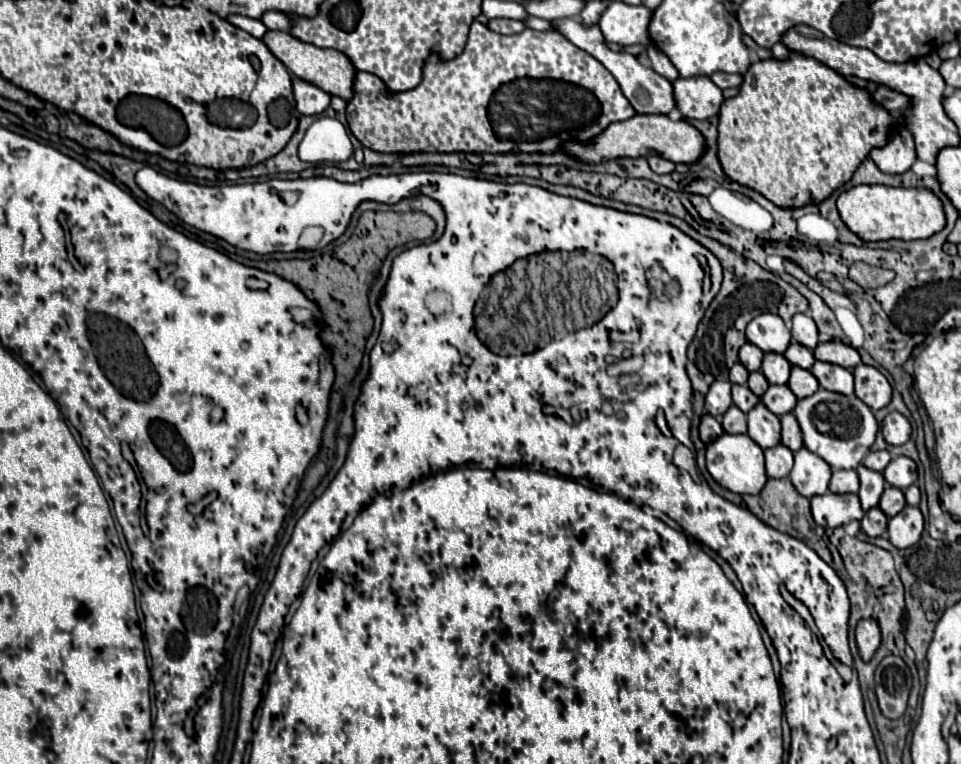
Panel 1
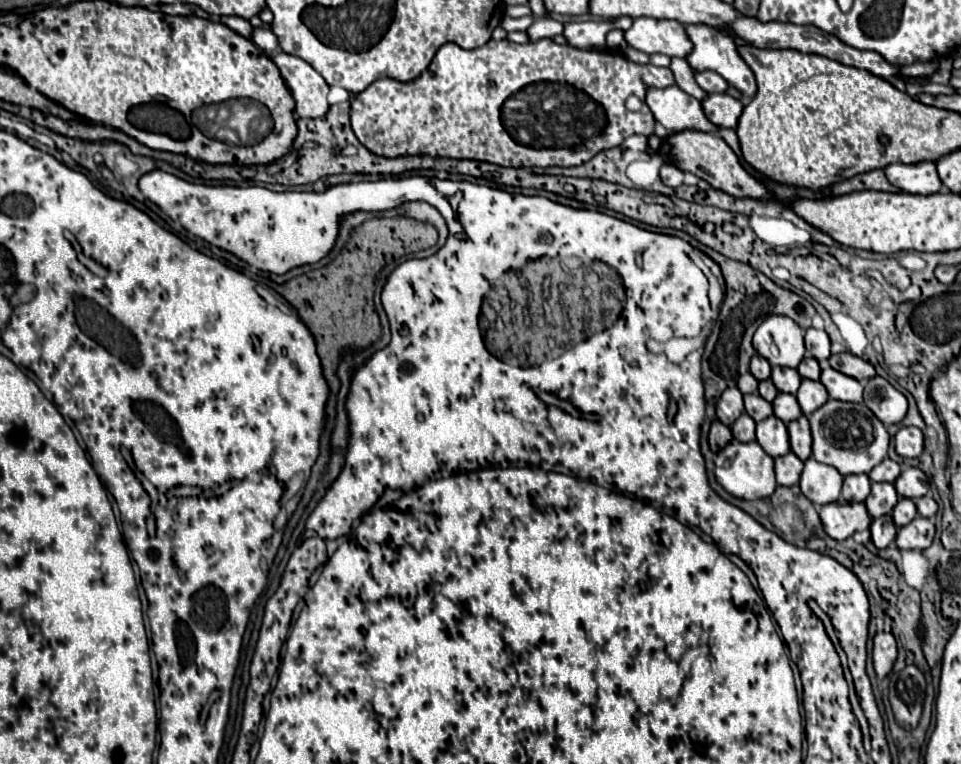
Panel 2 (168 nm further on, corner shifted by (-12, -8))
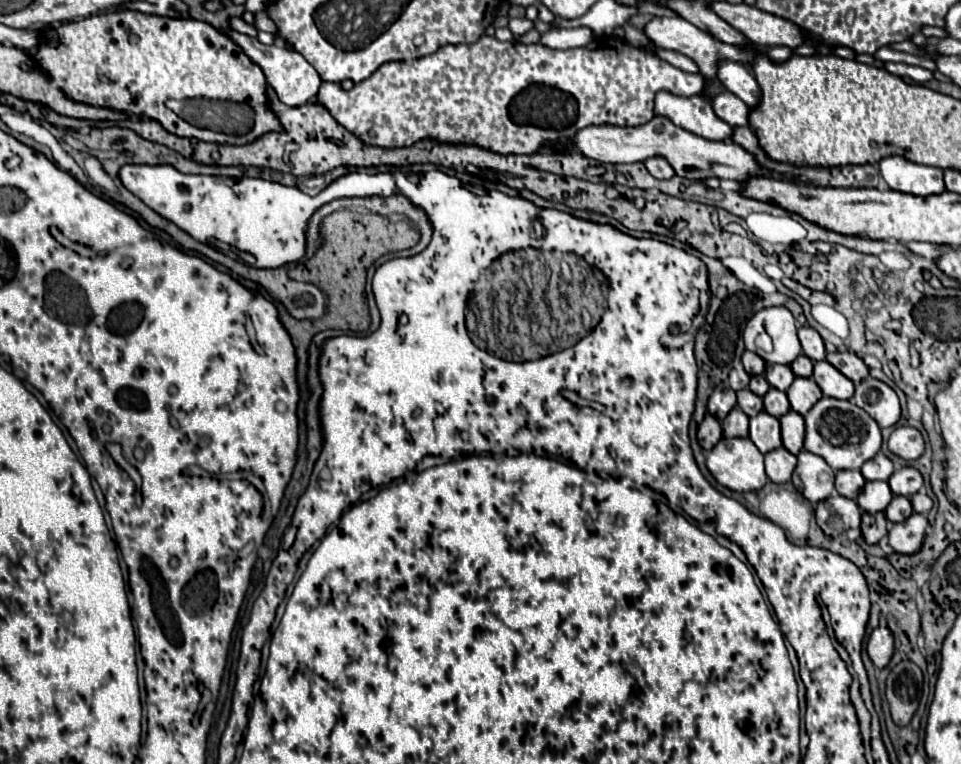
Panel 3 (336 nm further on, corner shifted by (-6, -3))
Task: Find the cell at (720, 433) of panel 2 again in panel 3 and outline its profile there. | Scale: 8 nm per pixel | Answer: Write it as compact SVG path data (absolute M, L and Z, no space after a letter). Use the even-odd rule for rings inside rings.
M707 414L705 420L703 420L701 426L699 426L699 432L697 432L697 440L699 440L701 448L703 448L705 452L709 452L721 438L723 438L723 430L721 430L719 420L713 418L711 414Z

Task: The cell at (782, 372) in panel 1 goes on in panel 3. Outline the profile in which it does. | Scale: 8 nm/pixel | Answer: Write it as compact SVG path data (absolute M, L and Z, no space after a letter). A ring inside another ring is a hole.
M765 366L765 378L767 382L777 390L787 390L791 382L795 380L795 374L789 366Z

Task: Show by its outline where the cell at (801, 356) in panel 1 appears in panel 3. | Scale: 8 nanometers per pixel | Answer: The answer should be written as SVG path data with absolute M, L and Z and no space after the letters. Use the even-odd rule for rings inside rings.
M799 354L793 362L791 362L791 370L795 376L805 376L809 378L813 374L813 362L805 356L805 354Z

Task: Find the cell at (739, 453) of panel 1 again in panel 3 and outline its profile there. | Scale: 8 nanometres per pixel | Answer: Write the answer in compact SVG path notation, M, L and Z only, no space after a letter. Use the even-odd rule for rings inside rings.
M723 438L707 456L713 478L735 492L761 490L767 484L763 454L749 438Z

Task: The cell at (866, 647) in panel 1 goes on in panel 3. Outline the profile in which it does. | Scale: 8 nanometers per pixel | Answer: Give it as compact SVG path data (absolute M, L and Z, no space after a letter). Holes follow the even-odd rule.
M879 626L871 632L867 642L867 654L877 668L885 668L893 656L893 634L887 626Z

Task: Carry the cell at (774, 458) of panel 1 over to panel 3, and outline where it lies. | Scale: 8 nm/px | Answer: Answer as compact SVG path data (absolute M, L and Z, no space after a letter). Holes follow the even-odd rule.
M777 448L765 454L765 472L771 482L777 482L777 484L789 482L795 470L795 464L797 464L797 458L785 448Z

